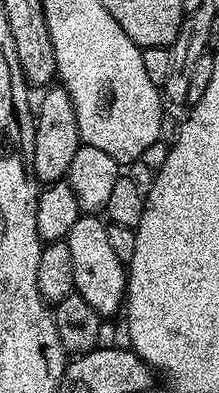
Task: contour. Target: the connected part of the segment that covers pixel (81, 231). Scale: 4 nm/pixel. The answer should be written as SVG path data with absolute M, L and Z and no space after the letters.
M95 214L79 215L73 230L69 230L66 243L73 262L74 291L85 298L85 302L89 302L93 310L97 310L100 318L111 318L118 308L120 311L124 307L128 269L110 246L107 224L99 219Z

